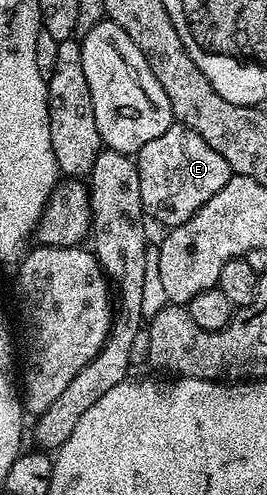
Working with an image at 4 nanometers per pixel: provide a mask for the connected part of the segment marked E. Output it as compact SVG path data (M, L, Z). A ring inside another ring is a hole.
M174 122L136 155L143 208L166 228L185 223L211 196L220 192L232 177L229 164L192 129Z

